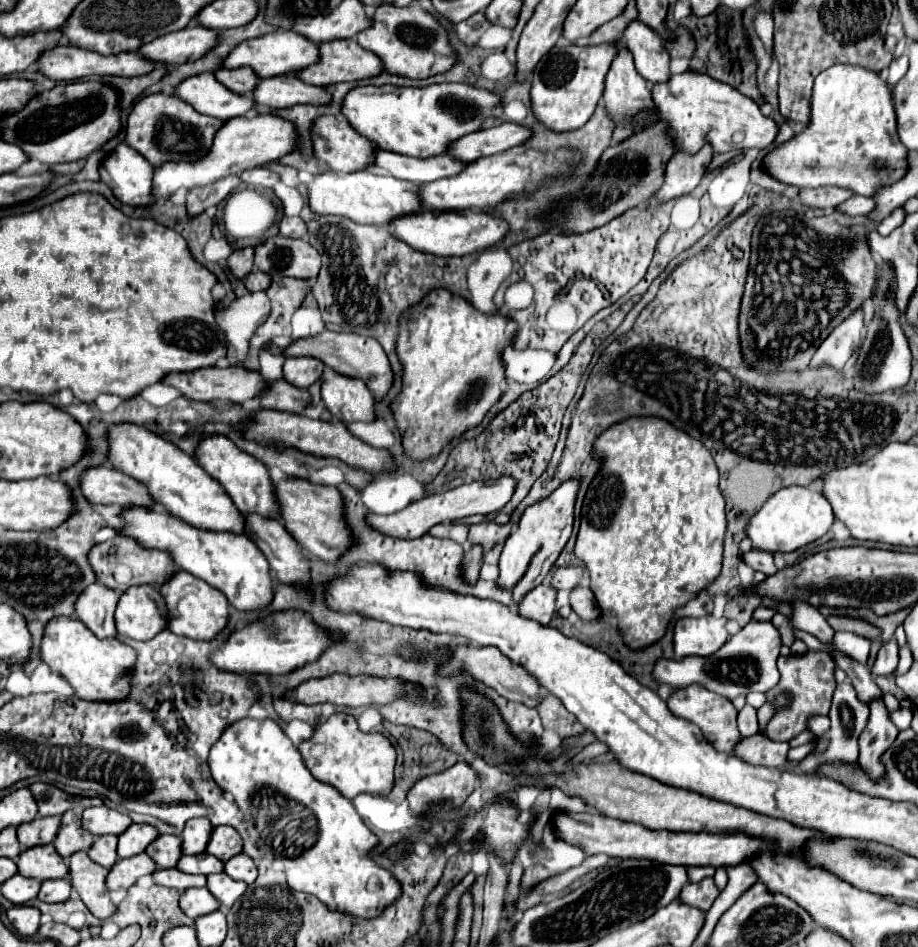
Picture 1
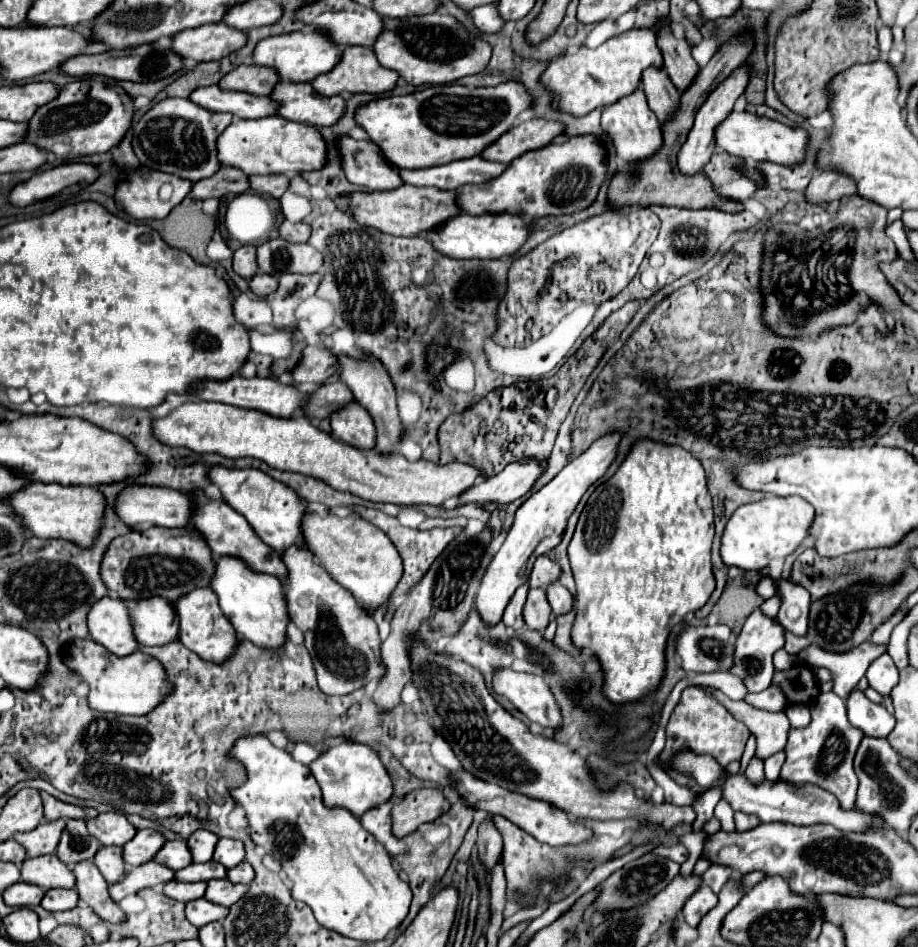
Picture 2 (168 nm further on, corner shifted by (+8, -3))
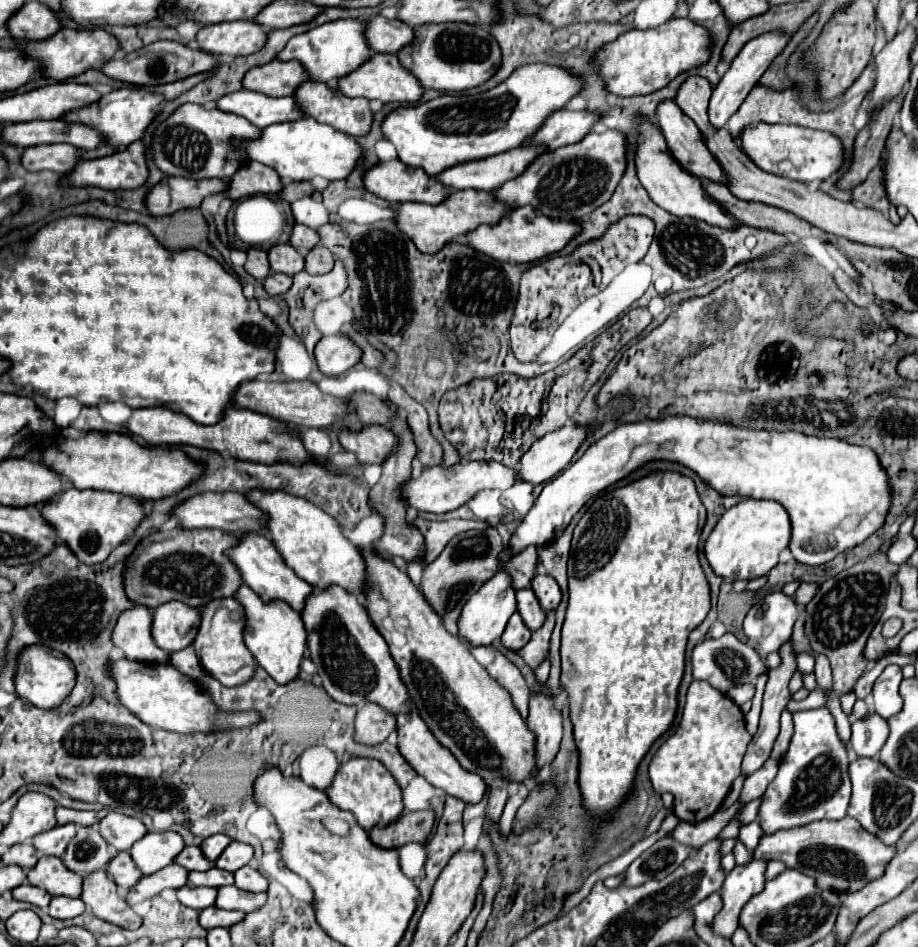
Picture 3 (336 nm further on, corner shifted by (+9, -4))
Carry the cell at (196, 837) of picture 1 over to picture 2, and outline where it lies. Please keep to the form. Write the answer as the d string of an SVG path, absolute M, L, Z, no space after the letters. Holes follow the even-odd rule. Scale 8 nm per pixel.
M205 829L195 831L195 833L187 839L187 845L191 845L193 861L195 861L195 863L207 863L207 861L211 861L217 841L219 841L219 837L217 837L215 833L211 833L211 831L205 831Z

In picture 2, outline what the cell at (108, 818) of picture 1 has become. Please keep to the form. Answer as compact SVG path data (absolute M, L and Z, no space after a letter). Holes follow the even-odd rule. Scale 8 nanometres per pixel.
M121 811L99 813L95 819L87 819L87 829L101 845L125 845L137 833Z

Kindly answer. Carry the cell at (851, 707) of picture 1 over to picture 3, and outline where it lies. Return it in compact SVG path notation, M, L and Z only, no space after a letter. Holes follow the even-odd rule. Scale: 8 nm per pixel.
M828 708L794 712L794 734L786 756L780 760L776 778L764 792L758 822L764 832L804 826L816 820L842 820L850 802L848 748L838 738L834 716Z

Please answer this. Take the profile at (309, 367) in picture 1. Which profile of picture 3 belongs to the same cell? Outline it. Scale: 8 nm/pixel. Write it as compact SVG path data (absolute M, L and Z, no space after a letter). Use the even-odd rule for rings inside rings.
M328 336L322 338L314 348L318 370L326 376L340 376L358 364L362 352L360 348L346 336Z

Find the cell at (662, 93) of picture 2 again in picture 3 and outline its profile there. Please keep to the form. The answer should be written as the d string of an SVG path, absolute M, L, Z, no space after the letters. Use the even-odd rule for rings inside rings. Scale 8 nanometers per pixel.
M662 100L656 108L656 122L670 146L672 156L694 176L698 178L708 178L714 182L726 182L722 166L718 164L718 160L710 154L710 150L706 148L704 142L700 142L700 130L694 122L690 122L690 118L686 118L686 114L682 114L680 106L674 100Z

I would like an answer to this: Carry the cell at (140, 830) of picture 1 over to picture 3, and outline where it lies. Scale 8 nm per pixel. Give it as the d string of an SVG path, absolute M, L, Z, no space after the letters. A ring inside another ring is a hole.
M148 832L130 848L132 860L142 874L154 874L156 870L172 864L174 856L184 848L182 836L176 832Z

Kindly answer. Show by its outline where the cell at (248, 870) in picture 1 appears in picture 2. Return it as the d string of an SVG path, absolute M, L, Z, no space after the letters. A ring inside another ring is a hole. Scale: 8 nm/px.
M243 861L237 867L227 871L227 879L231 883L251 883L253 877L255 877L255 871L253 871L253 867L247 861Z

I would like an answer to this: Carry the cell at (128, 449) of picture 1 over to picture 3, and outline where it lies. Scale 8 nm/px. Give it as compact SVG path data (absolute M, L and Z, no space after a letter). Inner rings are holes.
M246 534L246 538L238 538L238 544L232 546L230 550L226 550L226 556L240 570L240 576L242 576L244 584L248 584L264 602L284 600L294 610L302 612L304 600L310 594L310 584L302 582L302 578L298 578L294 574L294 570L284 564L282 556L278 554L278 550L274 548L274 544L270 542L268 536L264 536L264 534Z

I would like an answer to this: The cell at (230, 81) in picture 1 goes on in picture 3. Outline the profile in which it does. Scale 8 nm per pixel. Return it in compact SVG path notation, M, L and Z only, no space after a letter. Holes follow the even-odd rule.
M272 60L264 66L254 66L252 70L248 70L244 74L242 86L266 96L292 96L298 84L306 80L308 76L296 60Z

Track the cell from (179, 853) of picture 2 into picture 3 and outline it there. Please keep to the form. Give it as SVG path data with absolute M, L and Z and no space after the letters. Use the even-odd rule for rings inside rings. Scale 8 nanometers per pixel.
M186 846L182 850L182 854L178 854L178 858L174 858L174 864L184 866L186 870L210 870L214 866L214 862L208 862L202 854L202 850L198 846Z

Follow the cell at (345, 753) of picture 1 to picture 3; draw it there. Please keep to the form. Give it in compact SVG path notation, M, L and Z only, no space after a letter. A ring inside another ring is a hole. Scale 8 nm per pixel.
M352 756L348 762L342 762L334 780L332 780L332 784L326 788L326 794L328 794L330 802L334 802L334 806L338 806L340 810L352 812L356 822L364 830L376 826L380 820L384 824L390 824L404 810L400 786L390 776L390 772L384 768L384 764L378 762L378 760L372 760L372 758Z

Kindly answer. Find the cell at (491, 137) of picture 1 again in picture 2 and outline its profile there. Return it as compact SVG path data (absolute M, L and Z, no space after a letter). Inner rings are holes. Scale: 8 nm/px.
M531 119L505 133L495 145L489 145L489 149L483 151L483 157L491 161L513 161L527 151L547 147L563 133L565 125L559 121Z

